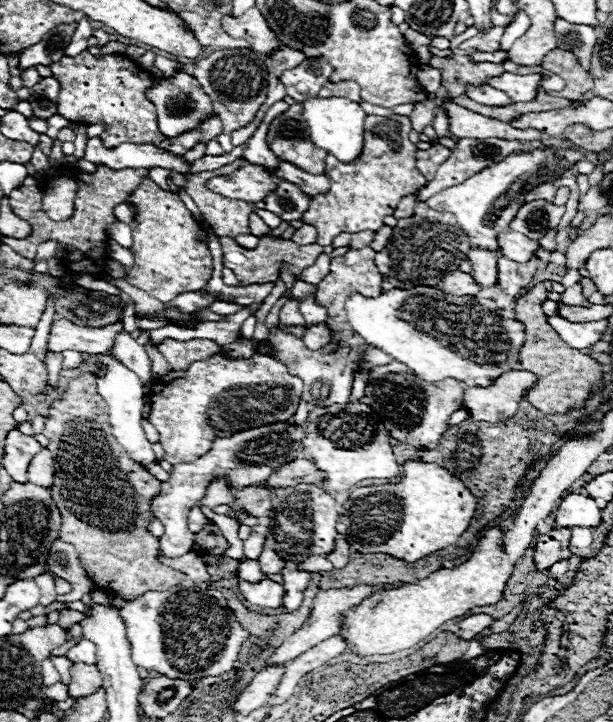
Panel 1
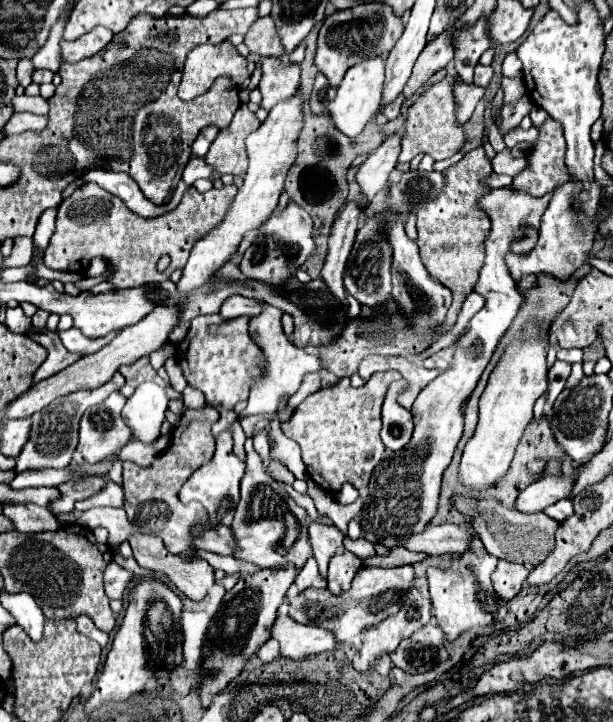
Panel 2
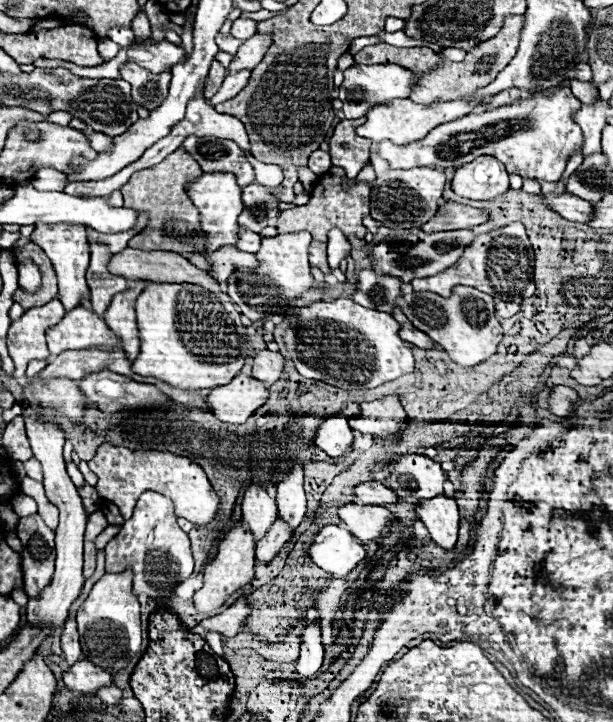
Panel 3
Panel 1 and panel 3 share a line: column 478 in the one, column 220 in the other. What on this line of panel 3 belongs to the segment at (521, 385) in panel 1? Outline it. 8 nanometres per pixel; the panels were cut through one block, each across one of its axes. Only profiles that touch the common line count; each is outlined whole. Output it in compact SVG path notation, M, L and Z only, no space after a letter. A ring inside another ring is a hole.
M246 374L234 376L230 384L218 386L206 396L210 412L228 424L244 424L266 400L266 386Z

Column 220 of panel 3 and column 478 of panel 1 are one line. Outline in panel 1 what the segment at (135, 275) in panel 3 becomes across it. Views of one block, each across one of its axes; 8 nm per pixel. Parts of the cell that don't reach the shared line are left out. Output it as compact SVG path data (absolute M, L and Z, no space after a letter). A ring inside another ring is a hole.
M456 270L444 276L442 290L454 296L476 296L480 292L480 284L476 284L476 280L470 274Z

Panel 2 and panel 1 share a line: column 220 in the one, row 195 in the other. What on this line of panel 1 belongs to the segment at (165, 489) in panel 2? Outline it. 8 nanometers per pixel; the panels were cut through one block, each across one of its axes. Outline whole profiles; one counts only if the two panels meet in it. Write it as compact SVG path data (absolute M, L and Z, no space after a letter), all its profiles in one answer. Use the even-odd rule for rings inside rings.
M540 182L538 188L534 188L534 190L530 190L530 192L526 194L526 202L538 200L538 198L544 198L544 200L552 202L554 196L556 196L556 190L558 190L556 182Z

